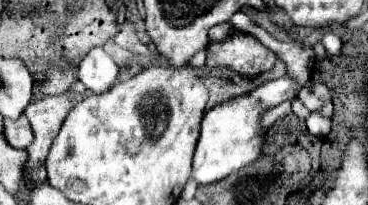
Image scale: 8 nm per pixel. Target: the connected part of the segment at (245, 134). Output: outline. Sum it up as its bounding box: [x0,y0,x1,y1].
[191,76,291,184]

